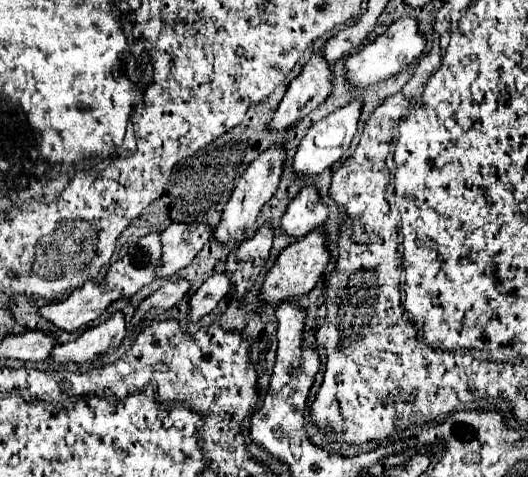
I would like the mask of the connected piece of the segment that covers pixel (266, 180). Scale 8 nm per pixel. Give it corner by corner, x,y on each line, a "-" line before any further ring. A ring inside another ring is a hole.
275,143
273,147
269,147
267,151
263,151
249,167
247,171
243,173
243,177
239,179
229,203
225,205
225,211
223,211
223,221
221,225
215,229
215,239
225,243
225,245
237,245
235,239
241,239
245,237
245,231
249,225
255,225
255,219
261,211
261,207
273,197
273,193
277,191
279,187
279,181
281,181
281,173
283,173
283,165
285,165
285,159
287,159
287,149
283,143

